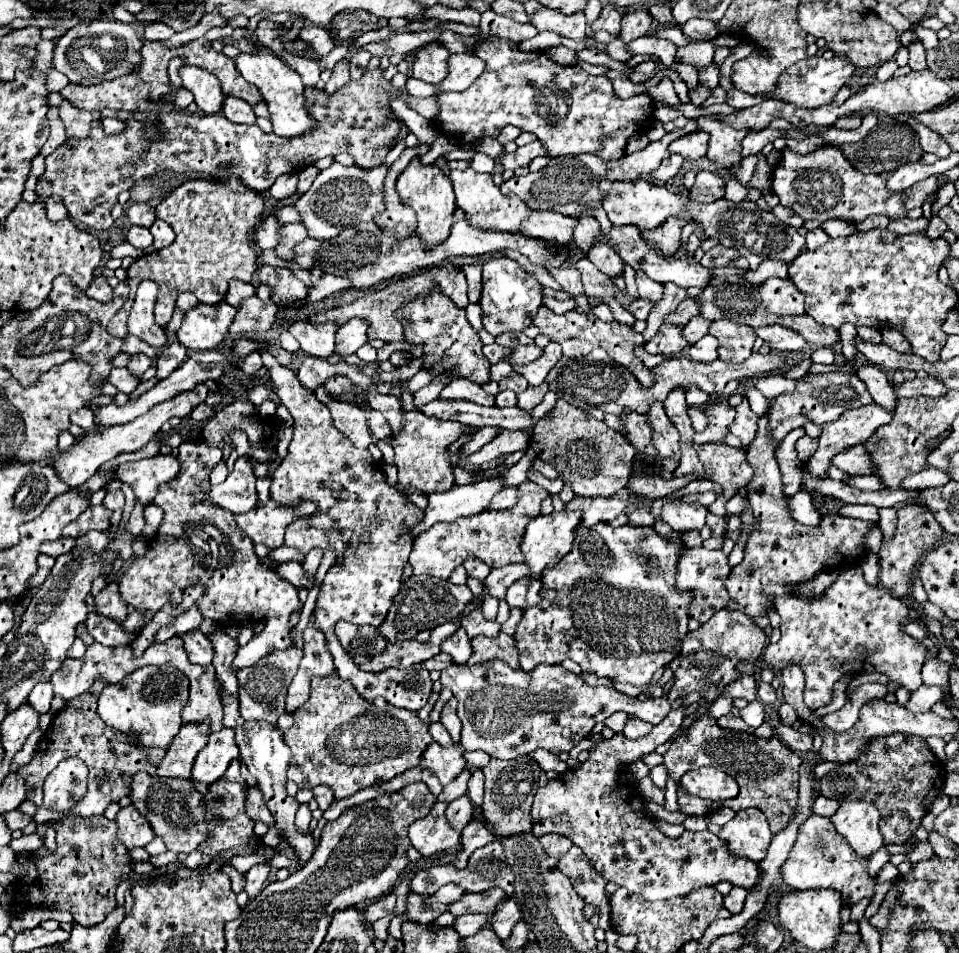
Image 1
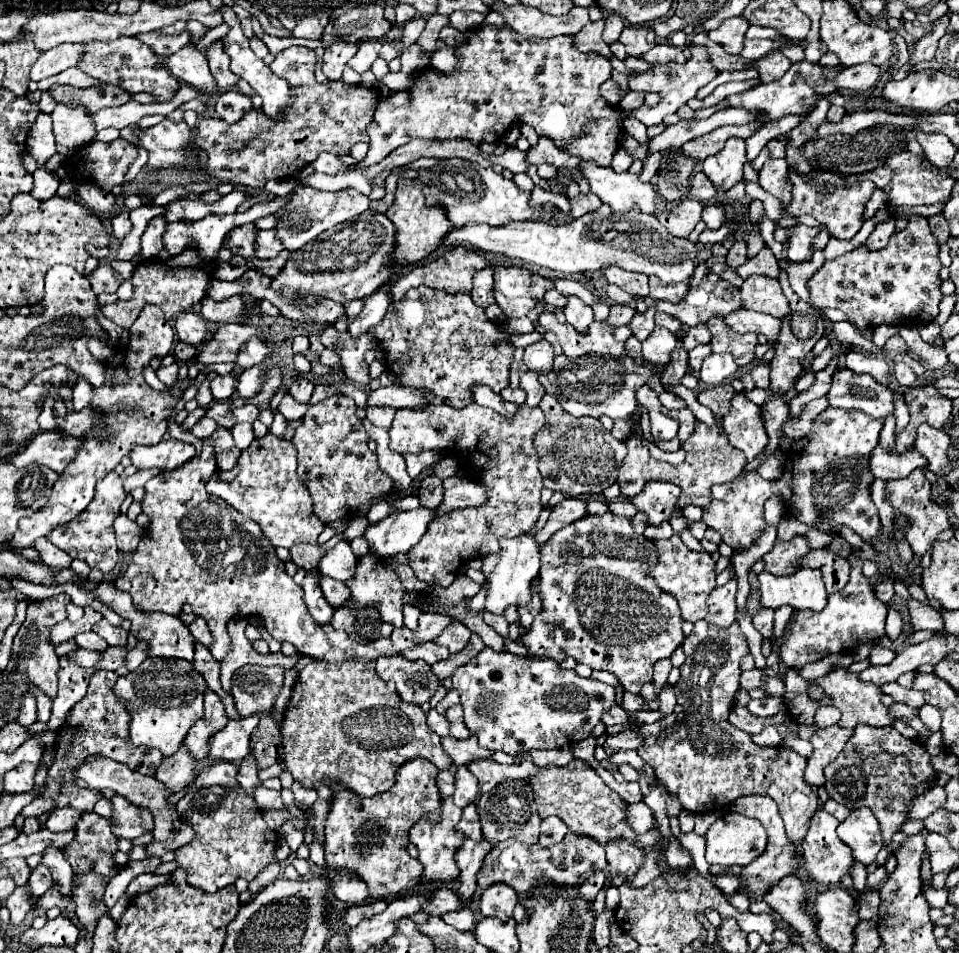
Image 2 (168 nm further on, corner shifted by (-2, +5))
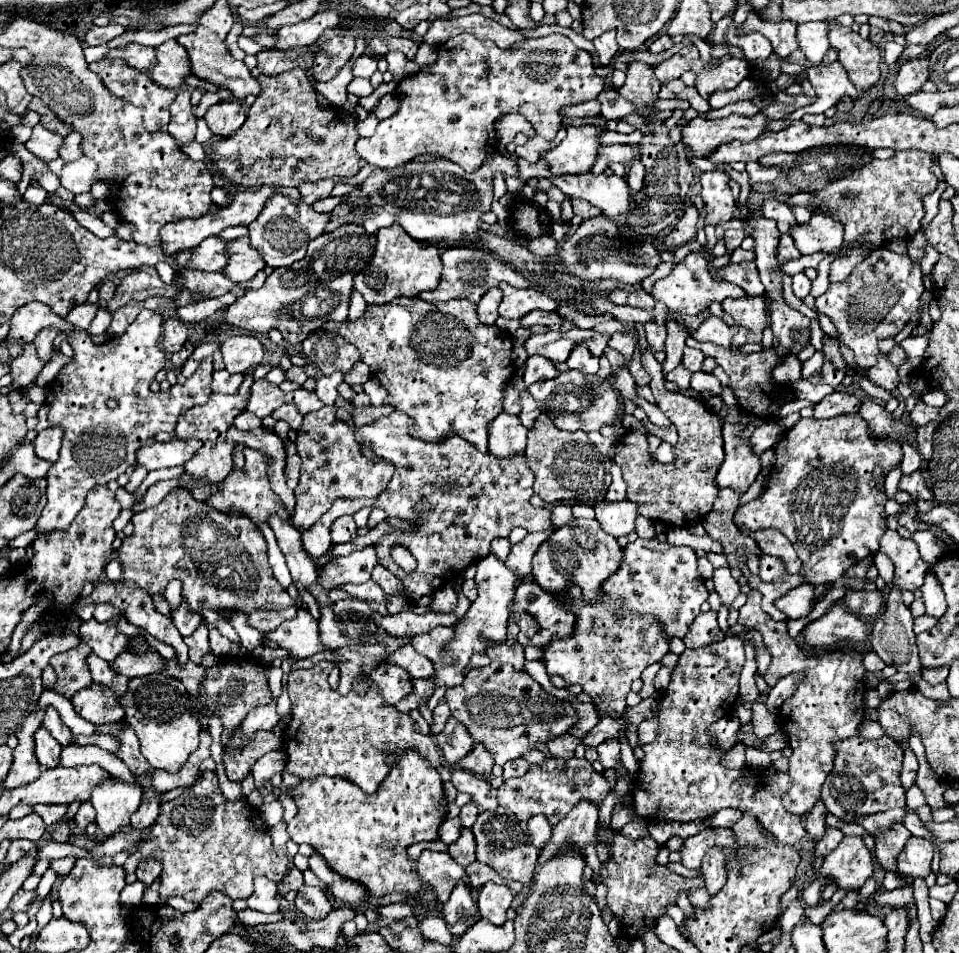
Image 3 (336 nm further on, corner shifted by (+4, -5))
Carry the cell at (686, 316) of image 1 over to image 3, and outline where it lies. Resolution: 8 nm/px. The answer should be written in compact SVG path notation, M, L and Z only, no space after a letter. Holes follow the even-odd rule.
M650 321L650 323L644 323L644 331L646 331L646 341L648 341L650 349L654 349L654 351L664 351L666 327L664 327L664 325L656 325L654 321Z

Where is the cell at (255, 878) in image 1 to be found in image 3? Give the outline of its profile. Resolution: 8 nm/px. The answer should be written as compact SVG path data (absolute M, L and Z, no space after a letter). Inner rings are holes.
M256 877L254 893L248 897L248 907L262 913L276 913L280 909L276 899L276 883L266 877Z

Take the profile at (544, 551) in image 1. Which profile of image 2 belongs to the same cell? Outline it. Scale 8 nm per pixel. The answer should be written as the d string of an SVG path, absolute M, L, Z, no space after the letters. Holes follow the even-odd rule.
M520 535L512 539L500 539L500 553L482 557L482 573L490 585L486 597L486 611L502 615L508 605L524 605L530 601L530 583L538 577L542 565L542 543L534 539L534 535Z

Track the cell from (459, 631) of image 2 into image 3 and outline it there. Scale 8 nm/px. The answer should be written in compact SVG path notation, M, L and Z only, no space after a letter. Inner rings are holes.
M436 627L436 629L428 631L428 633L414 635L412 641L410 641L410 645L414 647L416 653L424 655L426 659L438 661L442 647L452 641L452 633L454 633L452 627Z

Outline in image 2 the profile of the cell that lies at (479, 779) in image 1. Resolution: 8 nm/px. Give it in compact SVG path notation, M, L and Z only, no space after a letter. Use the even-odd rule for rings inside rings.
M480 759L468 765L468 769L476 775L480 793L490 791L504 779L518 779L518 777L530 777L538 773L538 767L534 763L520 763L520 765L500 765L492 759Z

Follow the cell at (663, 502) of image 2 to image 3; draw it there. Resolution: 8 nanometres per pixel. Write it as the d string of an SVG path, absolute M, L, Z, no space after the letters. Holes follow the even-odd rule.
M600 501L594 505L596 521L600 521L600 527L612 535L612 537L626 537L634 531L634 521L638 517L638 507L632 501Z

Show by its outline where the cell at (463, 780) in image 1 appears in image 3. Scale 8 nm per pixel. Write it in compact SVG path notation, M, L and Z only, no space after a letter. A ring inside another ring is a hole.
M468 803L468 805L464 805L464 807L462 807L462 811L460 811L462 825L464 825L466 829L472 829L472 825L476 823L478 813L480 813L480 809L478 809L478 805L476 805L476 803Z

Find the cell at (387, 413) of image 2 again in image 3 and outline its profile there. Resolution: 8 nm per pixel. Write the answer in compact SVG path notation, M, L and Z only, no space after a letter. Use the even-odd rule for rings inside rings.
M382 405L382 407L356 407L354 415L352 415L352 421L356 427L362 427L366 423L372 423L376 419L380 419L382 415L388 415L392 413L394 409L390 405Z

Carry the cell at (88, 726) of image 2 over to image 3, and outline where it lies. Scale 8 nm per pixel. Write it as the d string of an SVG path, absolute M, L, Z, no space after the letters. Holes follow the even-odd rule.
M120 721L110 723L110 725L100 725L96 733L112 733L112 735L116 735L120 739L122 747L118 751L118 757L130 767L132 775L140 777L140 775L146 775L150 771L150 765L144 761L144 757L140 753L138 737L136 737L136 733L132 733L130 725L122 725Z

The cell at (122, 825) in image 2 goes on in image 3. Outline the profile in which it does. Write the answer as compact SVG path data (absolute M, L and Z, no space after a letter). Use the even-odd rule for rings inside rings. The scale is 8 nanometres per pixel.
M116 777L104 779L98 789L92 791L92 805L98 813L96 823L98 827L110 837L120 827L130 825L132 813L140 807L142 799L142 785L140 783L126 783Z

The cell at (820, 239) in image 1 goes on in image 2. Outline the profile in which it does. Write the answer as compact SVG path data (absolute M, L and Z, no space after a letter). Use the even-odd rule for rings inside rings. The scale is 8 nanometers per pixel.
M796 225L794 233L788 241L788 259L794 263L808 261L812 257L812 241L818 235L816 227L808 225Z

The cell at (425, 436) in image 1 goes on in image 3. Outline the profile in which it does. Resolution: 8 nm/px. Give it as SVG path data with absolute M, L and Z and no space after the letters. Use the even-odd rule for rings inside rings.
M394 411L373 424L354 429L358 445L366 442L374 455L390 459L395 465L394 477L388 489L376 499L336 499L330 511L302 533L302 543L312 557L320 557L332 544L332 521L340 515L354 515L362 507L378 507L388 513L388 519L398 517L416 523L414 531L392 529L388 539L380 539L376 543L376 551L380 565L402 581L404 591L412 601L418 601L446 583L454 583L456 575L460 575L468 565L488 557L492 539L508 537L514 527L524 527L528 533L546 531L552 527L552 523L550 509L536 509L530 505L530 497L534 495L534 475L528 469L524 455L496 459L490 453L480 453L472 443L458 435L442 443L422 443L408 435L410 425L412 421L404 413ZM416 503L422 503L422 511L418 513L414 511ZM390 543L404 543L416 557L418 565L412 573L404 571L392 561Z

